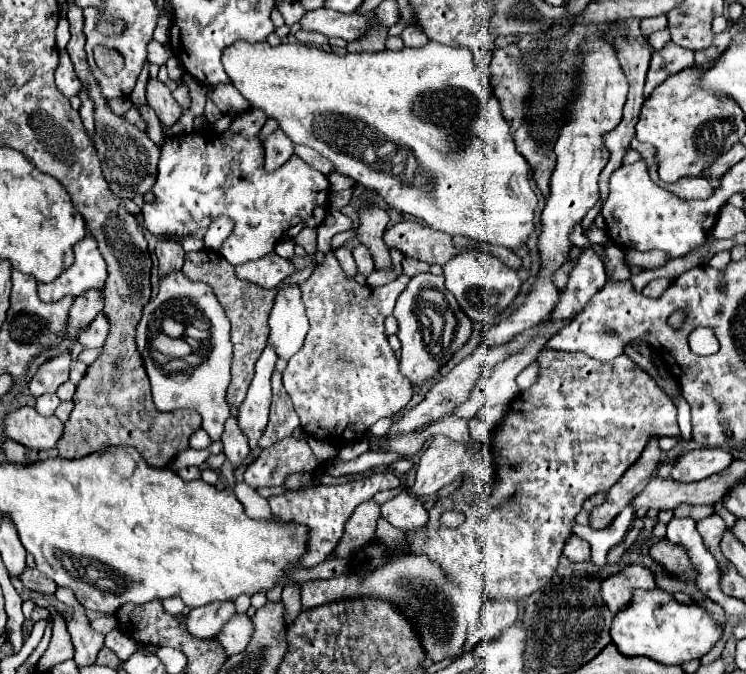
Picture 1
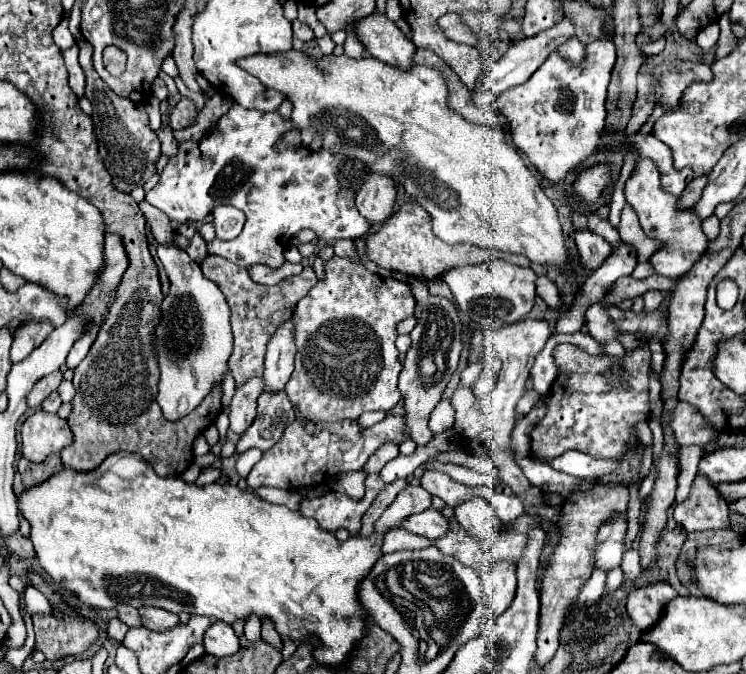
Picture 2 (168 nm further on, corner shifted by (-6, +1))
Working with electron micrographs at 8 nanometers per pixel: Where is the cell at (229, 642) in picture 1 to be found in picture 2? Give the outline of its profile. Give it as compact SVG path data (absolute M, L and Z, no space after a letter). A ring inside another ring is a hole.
M214 622L208 628L208 632L204 634L204 648L208 654L212 654L216 658L224 658L224 656L232 656L240 650L240 640L232 626L228 626L224 622Z

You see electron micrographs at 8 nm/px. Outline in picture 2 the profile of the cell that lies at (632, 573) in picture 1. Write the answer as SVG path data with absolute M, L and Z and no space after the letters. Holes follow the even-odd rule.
M648 582L628 594L626 614L638 628L648 628L648 624L660 616L660 604L664 604L664 600L672 600L672 596L678 596L678 592L668 582Z

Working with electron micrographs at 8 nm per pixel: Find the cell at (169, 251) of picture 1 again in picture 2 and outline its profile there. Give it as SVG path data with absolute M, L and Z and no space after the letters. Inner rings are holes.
M146 200L138 204L142 214L146 216L148 224L150 224L150 230L152 230L152 236L156 238L158 244L166 244L166 246L176 246L174 242L174 228L168 220L168 216L164 216L164 212L160 212L158 208L150 206Z

